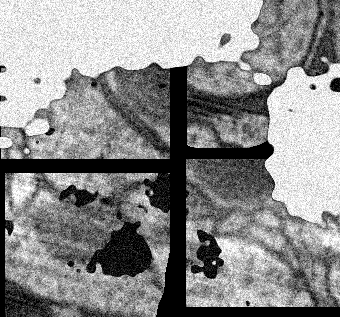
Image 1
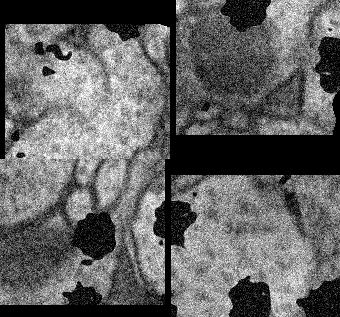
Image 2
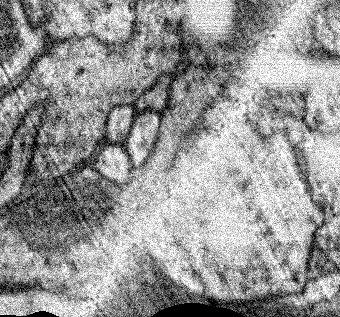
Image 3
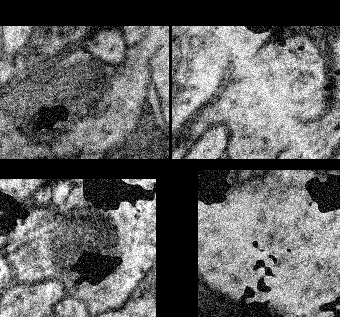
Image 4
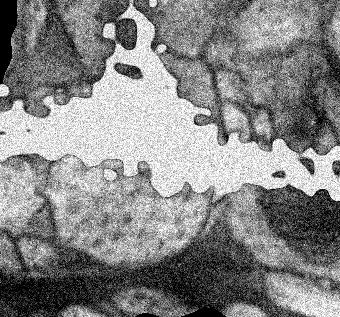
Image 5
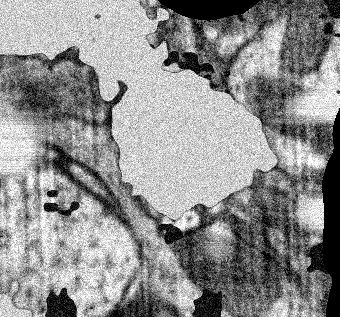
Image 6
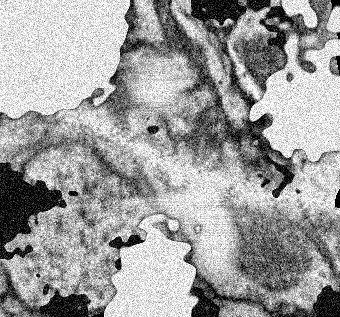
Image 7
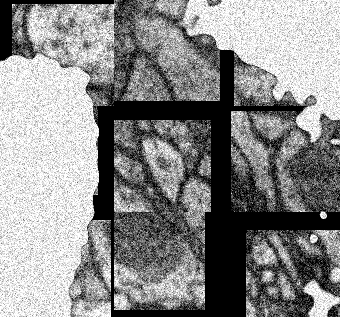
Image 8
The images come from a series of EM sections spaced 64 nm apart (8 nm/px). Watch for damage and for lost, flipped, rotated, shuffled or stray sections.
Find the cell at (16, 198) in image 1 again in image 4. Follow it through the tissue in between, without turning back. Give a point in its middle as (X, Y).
(106, 45)

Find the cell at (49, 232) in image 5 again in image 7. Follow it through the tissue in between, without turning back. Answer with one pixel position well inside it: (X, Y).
(0, 278)

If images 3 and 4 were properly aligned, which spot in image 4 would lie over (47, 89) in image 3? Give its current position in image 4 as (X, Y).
(215, 131)

